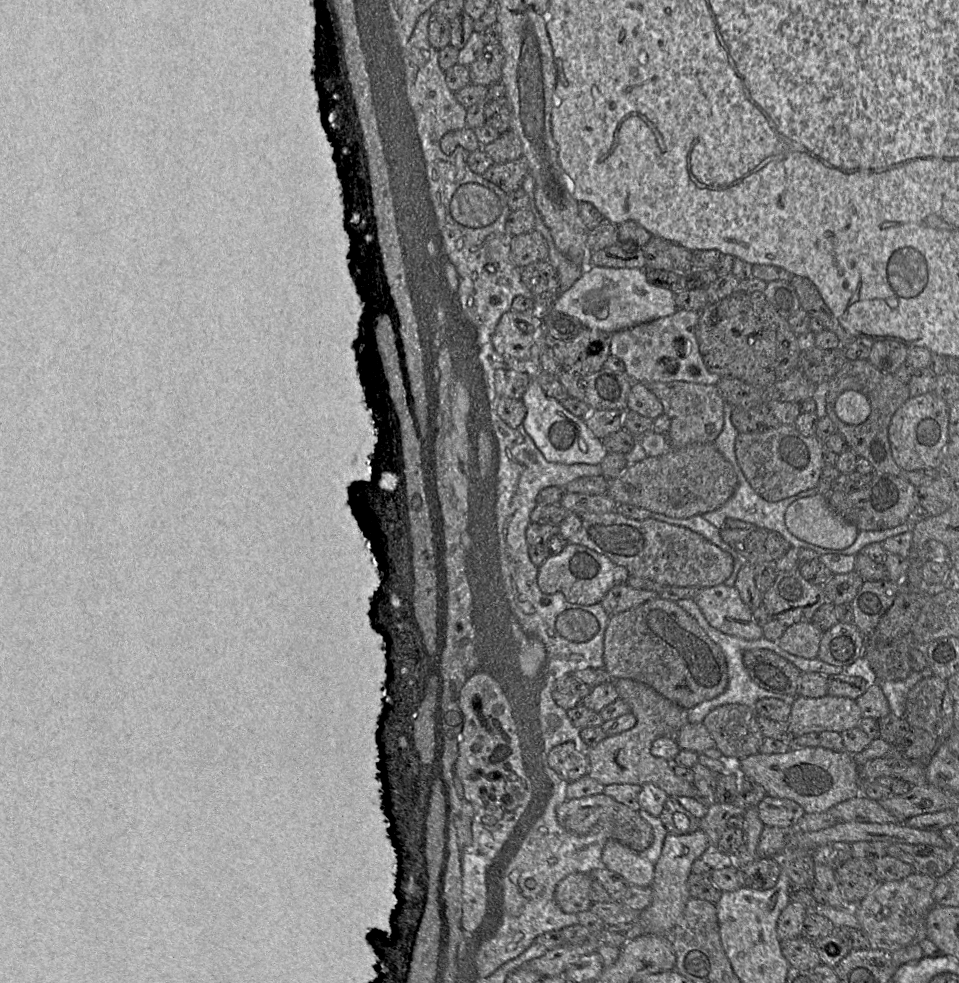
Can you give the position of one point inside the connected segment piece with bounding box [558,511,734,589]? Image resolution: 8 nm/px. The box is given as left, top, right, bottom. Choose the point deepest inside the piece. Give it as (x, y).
(670, 555)

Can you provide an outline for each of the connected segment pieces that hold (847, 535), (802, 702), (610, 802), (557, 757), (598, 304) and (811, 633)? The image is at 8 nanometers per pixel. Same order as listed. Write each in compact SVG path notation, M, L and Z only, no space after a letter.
M822 493L793 502L785 512L785 525L796 538L831 550L842 550L850 547L859 533L855 525L843 519L830 507L827 494Z
M829 694L821 698L797 696L791 701L787 724L791 736L822 731L842 733L858 727L862 718L854 699Z
M604 793L566 799L557 807L557 819L560 825L572 834L607 837L637 853L644 852L653 843L653 830L639 812Z
M565 742L553 747L547 761L565 783L589 774L587 749L577 748L573 742Z
M587 266L573 285L561 293L551 309L577 318L586 328L609 333L674 314L678 308L674 293L650 284L646 268Z
M799 622L787 626L778 645L785 652L805 659L818 658L823 631L812 622Z

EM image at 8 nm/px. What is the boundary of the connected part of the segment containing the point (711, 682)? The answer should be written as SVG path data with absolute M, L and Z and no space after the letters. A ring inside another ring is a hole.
M660 597L609 616L603 661L612 680L627 678L644 683L685 709L717 697L728 684L721 648L675 601Z

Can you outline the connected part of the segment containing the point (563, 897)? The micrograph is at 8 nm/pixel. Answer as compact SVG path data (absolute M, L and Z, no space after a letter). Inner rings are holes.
M573 873L562 879L555 888L555 901L566 913L578 914L590 910L590 874Z

